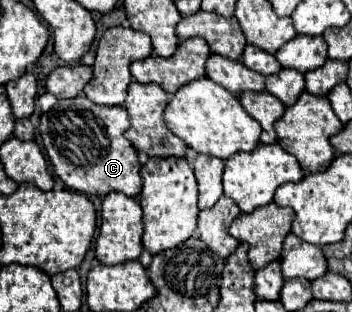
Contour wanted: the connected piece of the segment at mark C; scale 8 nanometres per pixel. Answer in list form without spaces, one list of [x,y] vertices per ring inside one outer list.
[[[79,95],[73,99],[61,99],[49,113],[43,113],[39,133],[53,171],[69,189],[101,197],[111,191],[137,197],[143,181],[137,151],[123,137],[129,125],[129,113],[123,107],[93,105],[85,95]]]

